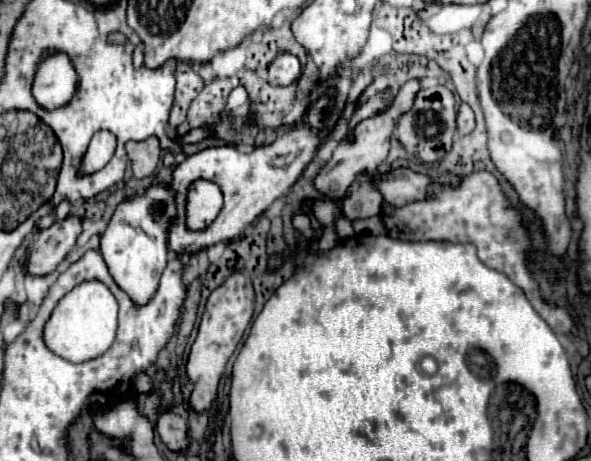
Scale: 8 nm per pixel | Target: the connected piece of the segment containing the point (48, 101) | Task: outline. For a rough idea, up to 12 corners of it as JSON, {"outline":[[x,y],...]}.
{"outline":[[43,52],[33,88],[43,110],[71,102],[79,74],[63,52]]}

